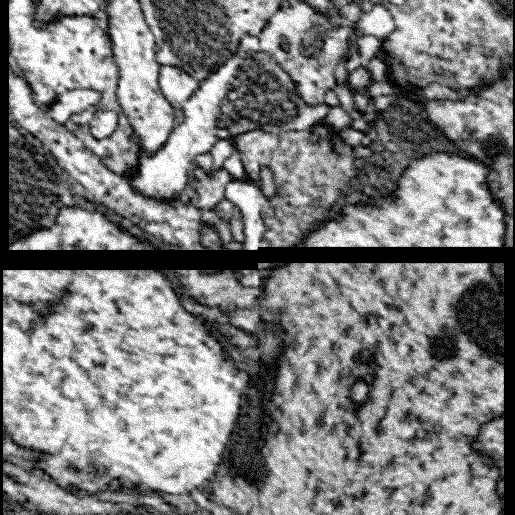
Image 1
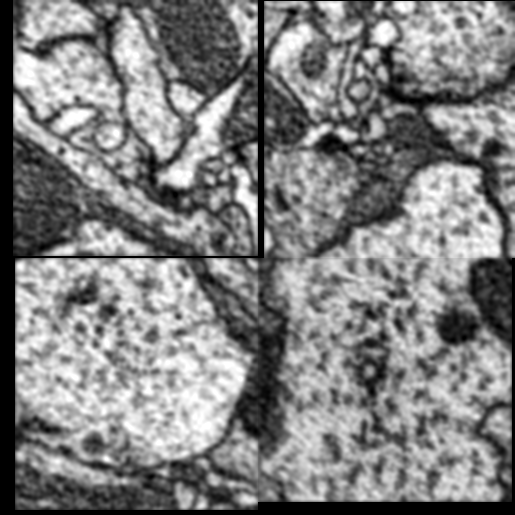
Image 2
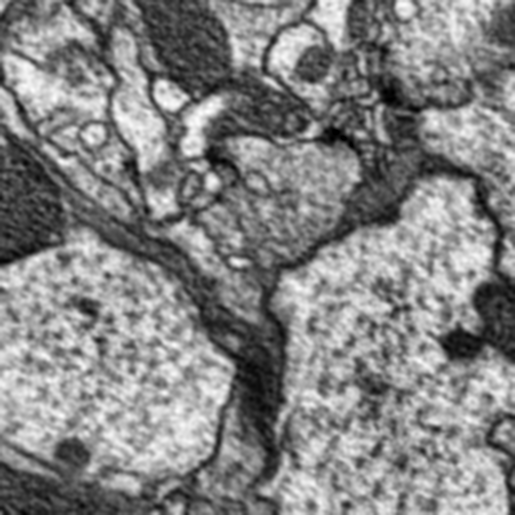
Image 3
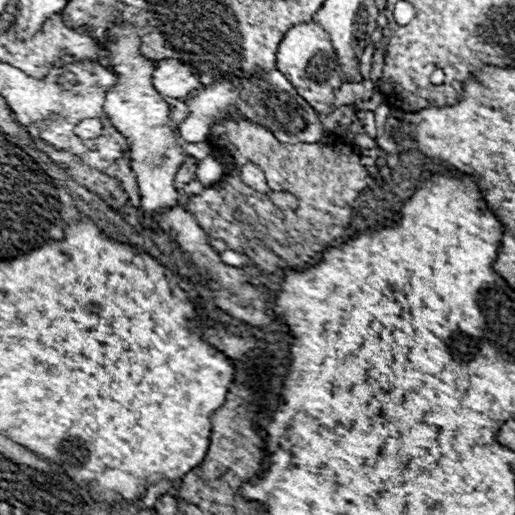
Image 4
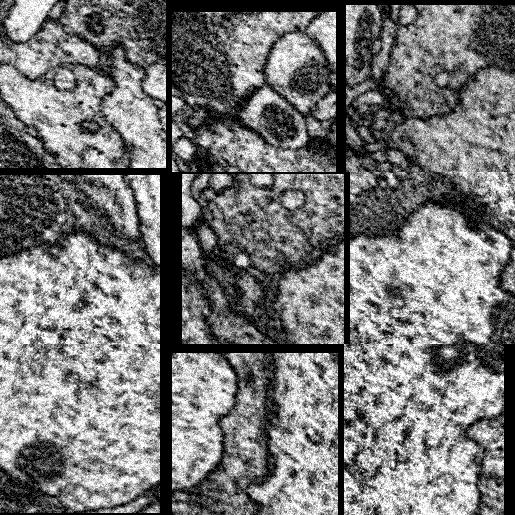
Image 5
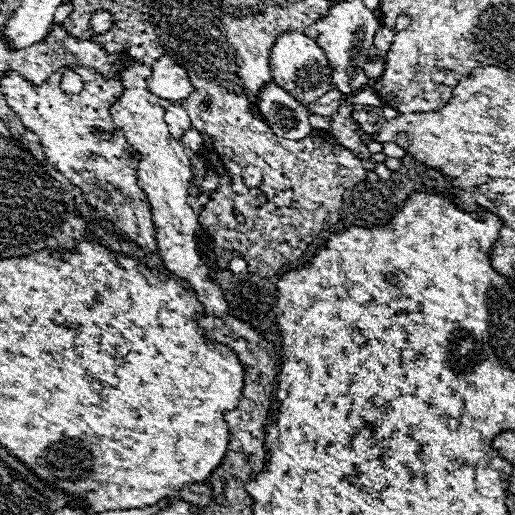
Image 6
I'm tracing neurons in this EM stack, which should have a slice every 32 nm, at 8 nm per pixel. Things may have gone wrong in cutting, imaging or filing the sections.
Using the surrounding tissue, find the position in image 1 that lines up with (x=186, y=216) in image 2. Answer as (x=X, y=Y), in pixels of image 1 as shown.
(x=174, y=215)

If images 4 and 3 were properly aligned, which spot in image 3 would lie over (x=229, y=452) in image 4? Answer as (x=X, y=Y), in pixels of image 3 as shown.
(x=239, y=449)

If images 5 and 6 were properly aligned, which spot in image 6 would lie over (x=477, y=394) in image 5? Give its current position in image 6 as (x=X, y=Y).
(x=498, y=395)

